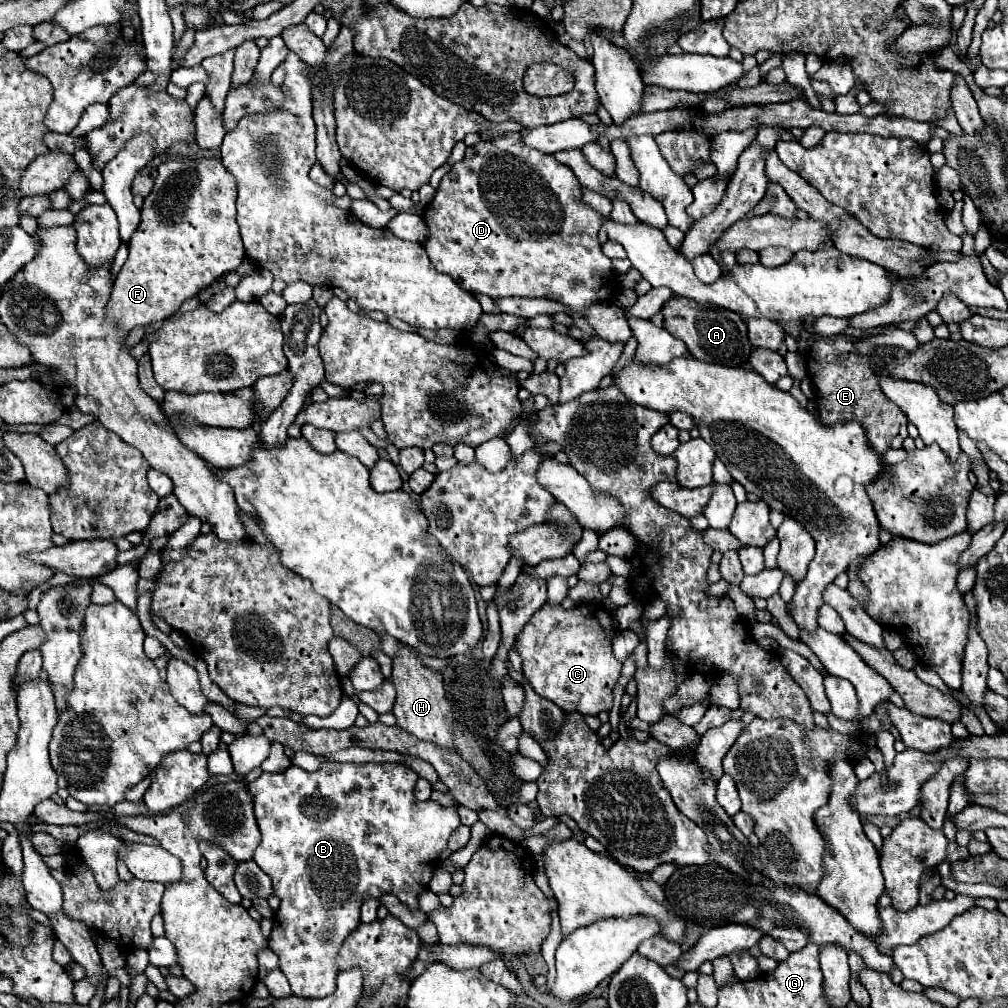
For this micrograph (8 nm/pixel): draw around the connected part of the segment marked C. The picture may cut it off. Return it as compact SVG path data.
M544 603L516 637L516 649L524 663L524 677L538 695L550 699L566 713L578 711L582 715L598 715L600 711L612 709L614 687L620 681L622 663L612 653L612 631L606 631L602 625L616 629L612 615L602 607L576 605L574 609L564 609L562 605Z

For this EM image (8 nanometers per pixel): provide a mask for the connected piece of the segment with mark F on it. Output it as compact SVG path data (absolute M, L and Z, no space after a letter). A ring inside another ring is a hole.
M170 159L158 167L152 193L144 199L142 221L128 241L128 259L114 281L106 315L114 327L128 337L134 327L160 323L176 313L180 305L212 285L214 279L238 269L244 261L244 247L236 223L236 185L220 159Z

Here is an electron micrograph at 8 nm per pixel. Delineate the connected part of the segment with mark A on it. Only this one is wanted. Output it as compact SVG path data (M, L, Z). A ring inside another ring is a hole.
M672 297L662 307L662 315L666 321L664 327L674 337L682 339L688 347L688 353L696 359L702 359L708 363L718 363L718 365L728 365L728 367L742 367L752 353L746 321L734 311L698 303L698 301L686 299L686 297Z

